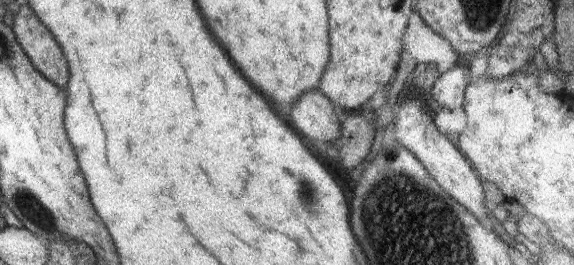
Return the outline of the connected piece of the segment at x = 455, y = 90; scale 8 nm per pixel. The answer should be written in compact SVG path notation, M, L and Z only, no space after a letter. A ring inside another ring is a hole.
M454 65L440 75L431 87L434 101L446 109L458 109L463 104L464 90L469 85L468 70Z

